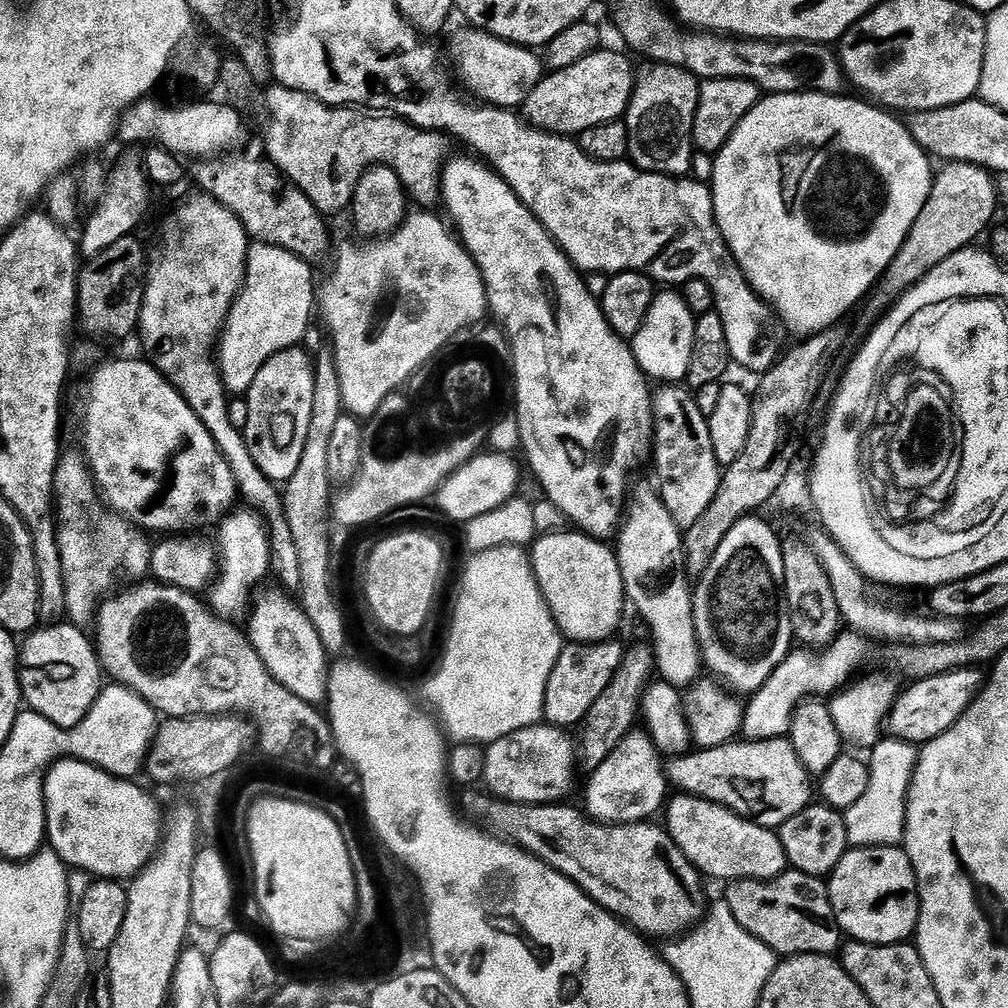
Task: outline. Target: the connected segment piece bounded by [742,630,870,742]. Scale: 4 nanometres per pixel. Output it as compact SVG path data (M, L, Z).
M844 630L830 647L819 654L811 654L806 650L789 652L778 670L749 699L752 701L747 701L744 710L743 739L749 742L787 737L792 730L792 716L796 713L796 708L809 698L828 698L845 687L861 671L859 668L868 656L868 647L870 644L865 637L851 630Z

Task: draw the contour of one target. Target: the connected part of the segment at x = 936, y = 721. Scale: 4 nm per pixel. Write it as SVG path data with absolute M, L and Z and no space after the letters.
M975 667L957 668L954 672L940 672L936 676L925 676L915 681L908 689L901 691L896 700L895 707L892 708L891 715L888 716L886 725L887 731L897 740L905 740L907 744L923 746L930 740L937 740L946 730L950 730L964 717L964 713L977 703L982 689L986 684L986 676L980 673Z

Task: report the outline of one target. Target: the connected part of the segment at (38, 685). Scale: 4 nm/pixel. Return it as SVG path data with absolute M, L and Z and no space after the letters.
M70 624L39 629L25 640L20 650L23 701L33 711L66 730L77 727L88 716L104 687L104 670L93 641L91 644L80 629Z

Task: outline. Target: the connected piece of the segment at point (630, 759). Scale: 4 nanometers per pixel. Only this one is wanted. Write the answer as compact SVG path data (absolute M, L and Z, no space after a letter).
M633 730L613 753L611 759L595 769L588 786L588 808L591 819L613 826L638 824L653 819L656 811L665 807L670 796L670 781L666 764L647 731Z

